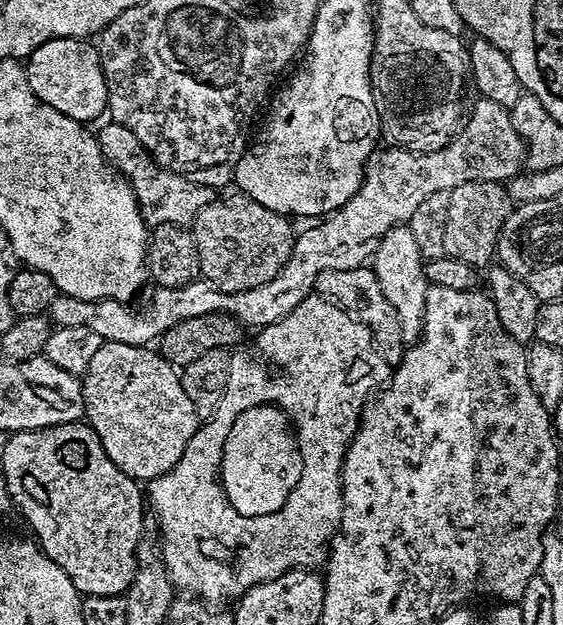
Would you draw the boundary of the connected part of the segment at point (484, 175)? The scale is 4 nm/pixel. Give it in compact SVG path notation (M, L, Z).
M482 99L476 100L476 105L470 106L466 114L463 128L451 138L448 145L442 145L439 149L401 149L398 147L379 147L367 158L363 170L363 181L359 184L359 190L351 196L340 209L334 213L324 216L321 227L313 231L296 236L295 245L291 249L289 259L281 267L281 271L273 278L268 285L253 287L244 293L222 293L214 289L202 279L190 281L180 289L156 288L155 298L138 313L130 309L130 304L121 301L104 299L102 301L86 301L66 295L56 295L49 308L49 317L56 326L76 325L77 327L89 327L89 331L97 331L104 341L116 341L117 343L129 343L130 345L150 346L165 330L181 323L185 319L191 319L197 315L206 313L229 313L236 317L239 324L244 327L262 327L277 323L297 303L301 303L306 297L312 296L315 288L315 279L321 271L326 269L357 269L366 266L375 255L375 249L379 241L400 223L410 222L411 213L417 211L421 199L429 199L434 193L446 193L456 189L461 183L470 181L498 181L506 183L520 173L525 165L525 150L521 135L511 122L511 114L508 106L498 105L492 101Z

